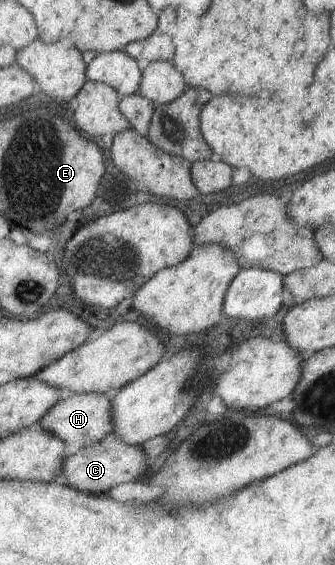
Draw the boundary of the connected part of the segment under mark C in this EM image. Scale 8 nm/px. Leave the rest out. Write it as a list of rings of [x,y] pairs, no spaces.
[[[108,432],[91,446],[82,447],[74,454],[66,455],[61,463],[59,482],[76,491],[91,494],[106,494],[119,483],[142,478],[148,459],[139,446],[128,446],[112,432]]]

